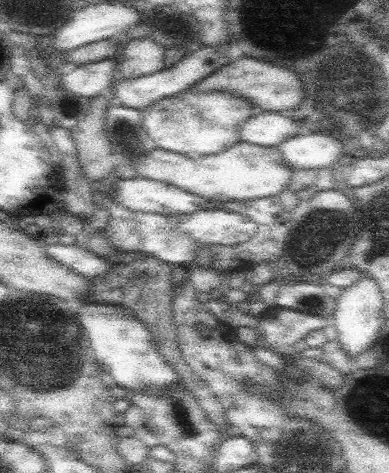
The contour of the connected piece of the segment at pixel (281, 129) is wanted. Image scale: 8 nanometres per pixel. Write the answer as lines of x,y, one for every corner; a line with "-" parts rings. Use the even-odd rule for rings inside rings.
260,112
254,114
249,121
239,125
241,140
251,144
275,147
287,138
295,137
297,122
281,116
279,112

